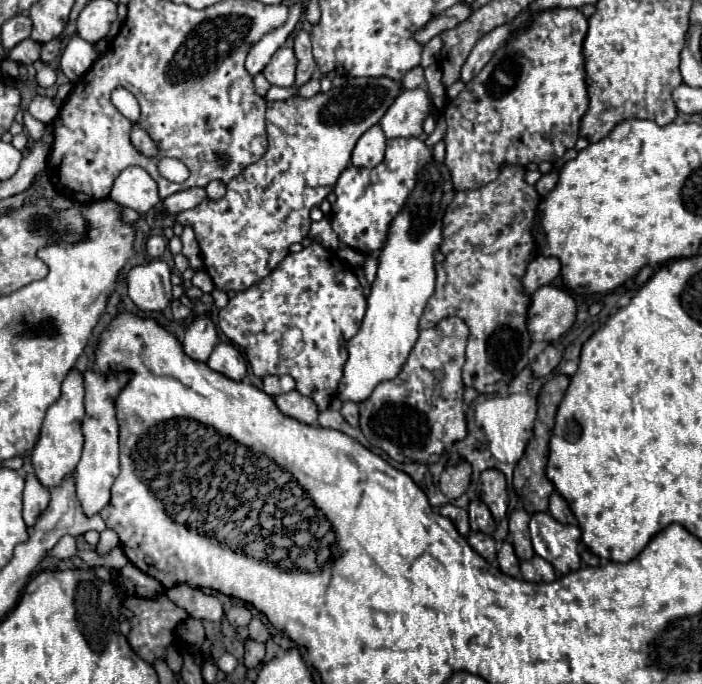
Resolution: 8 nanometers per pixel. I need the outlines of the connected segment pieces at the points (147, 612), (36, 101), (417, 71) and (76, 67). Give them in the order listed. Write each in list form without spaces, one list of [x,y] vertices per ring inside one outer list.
[[[165,594],[153,598],[153,600],[143,600],[143,598],[129,598],[125,600],[125,608],[133,608],[133,620],[131,620],[131,634],[129,634],[129,644],[131,648],[149,664],[153,664],[155,658],[165,658],[165,650],[171,642],[175,642],[175,628],[181,620],[187,618],[185,610],[175,606]]]
[[[35,96],[29,104],[29,112],[33,118],[37,118],[39,122],[53,122],[53,118],[57,116],[57,106],[51,98],[47,96]]]
[[[417,66],[407,72],[403,77],[401,84],[404,89],[412,89],[415,87],[420,87],[425,84],[424,69],[421,66]]]
[[[73,36],[61,54],[61,70],[71,82],[77,82],[85,76],[95,58],[97,58],[95,44],[79,36]]]

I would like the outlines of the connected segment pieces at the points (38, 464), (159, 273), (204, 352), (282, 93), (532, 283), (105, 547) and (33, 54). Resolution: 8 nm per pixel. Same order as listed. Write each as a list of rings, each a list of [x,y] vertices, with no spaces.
[[[71,370],[67,378],[61,384],[61,398],[47,410],[43,426],[41,426],[41,436],[33,448],[31,462],[35,468],[35,476],[39,482],[47,488],[57,486],[65,474],[75,472],[75,466],[81,458],[81,448],[83,448],[83,434],[81,434],[81,422],[85,416],[83,408],[83,374],[79,370]]]
[[[161,260],[135,266],[127,274],[129,298],[143,312],[161,312],[171,302],[171,270]]]
[[[199,316],[185,332],[183,352],[195,362],[207,362],[217,344],[217,330],[207,316]]]
[[[271,86],[268,90],[265,99],[267,101],[287,100],[297,95],[297,88],[281,88],[277,86]]]
[[[537,256],[531,264],[529,264],[529,270],[523,278],[523,286],[525,286],[525,292],[527,294],[533,294],[537,288],[545,286],[545,284],[551,284],[557,274],[561,270],[561,262],[553,256]]]
[[[105,528],[105,530],[101,532],[101,540],[99,540],[99,544],[97,544],[97,552],[107,554],[107,552],[111,552],[115,546],[119,546],[119,536],[117,536],[117,532],[111,530],[111,528]]]
[[[27,38],[25,42],[21,42],[13,50],[9,50],[9,58],[29,66],[29,64],[35,64],[39,60],[39,50],[41,50],[41,46],[37,42],[33,42],[31,38]]]

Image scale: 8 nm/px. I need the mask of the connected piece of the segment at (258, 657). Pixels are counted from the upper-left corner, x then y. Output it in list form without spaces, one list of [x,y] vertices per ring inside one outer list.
[[[245,638],[243,644],[245,644],[245,662],[243,664],[247,668],[257,666],[265,656],[265,644],[261,644],[261,642],[253,640],[253,638]]]

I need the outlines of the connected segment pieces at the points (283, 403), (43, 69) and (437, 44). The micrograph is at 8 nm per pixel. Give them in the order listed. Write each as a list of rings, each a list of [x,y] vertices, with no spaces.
[[[297,390],[287,392],[287,394],[279,394],[273,398],[273,402],[277,404],[277,408],[285,414],[291,416],[303,424],[315,424],[317,422],[317,406],[313,406],[311,398],[305,398],[303,394],[297,394]]]
[[[37,62],[35,70],[37,70],[37,82],[39,82],[39,86],[49,88],[49,86],[55,84],[55,70],[51,66],[47,66],[43,62]]]
[[[435,36],[435,38],[431,38],[431,40],[423,46],[423,60],[421,60],[421,66],[427,68],[429,64],[433,64],[433,62],[437,60],[439,50],[441,50],[441,38]]]

